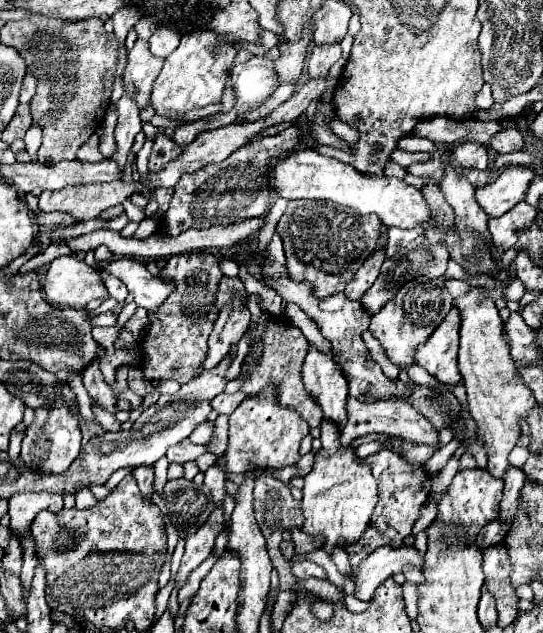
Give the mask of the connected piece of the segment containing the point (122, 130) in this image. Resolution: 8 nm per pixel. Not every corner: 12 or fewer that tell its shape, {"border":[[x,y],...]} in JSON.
{"border":[[127,88],[117,102],[115,154],[109,160],[125,170],[135,136],[141,132],[139,108]]}

